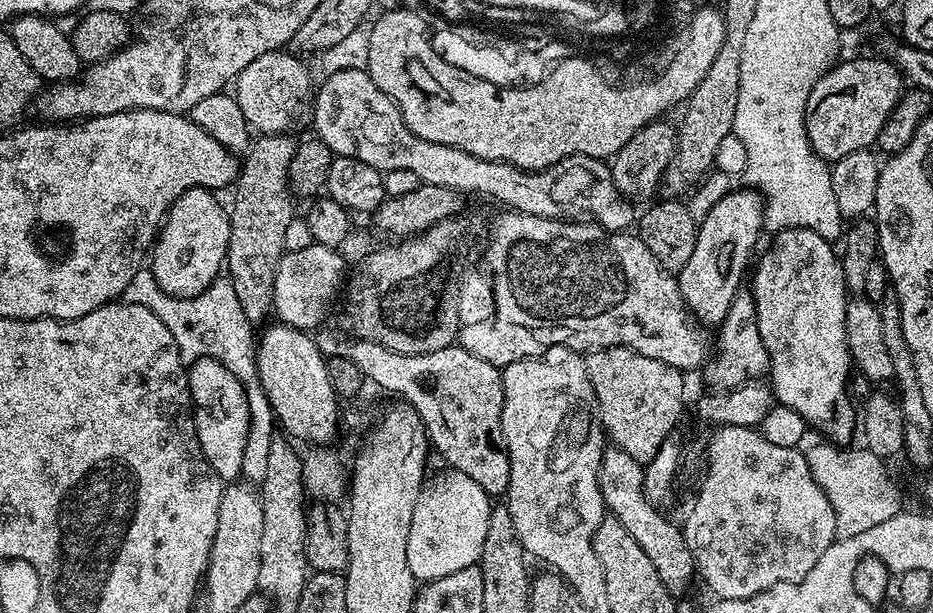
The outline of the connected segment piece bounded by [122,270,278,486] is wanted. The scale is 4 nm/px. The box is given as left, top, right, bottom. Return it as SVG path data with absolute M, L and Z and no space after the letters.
M141 270L130 278L122 297L125 304L146 306L174 334L174 342L178 342L180 356L185 362L201 360L209 356L212 360L222 362L234 378L238 378L244 387L244 393L250 406L250 430L246 434L246 451L242 454L242 470L240 476L249 485L259 486L266 478L266 461L270 459L270 446L274 439L272 427L277 427L278 421L272 415L272 407L260 385L256 369L256 345L252 332L254 325L242 314L242 306L238 302L238 294L234 294L232 281L227 278L217 278L204 292L194 297L168 296L159 288L158 282L151 271Z

